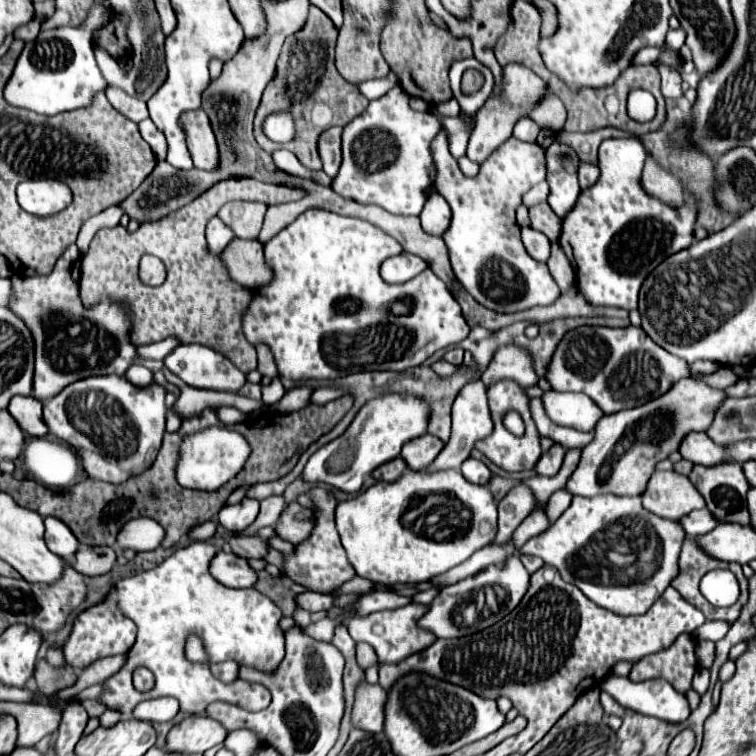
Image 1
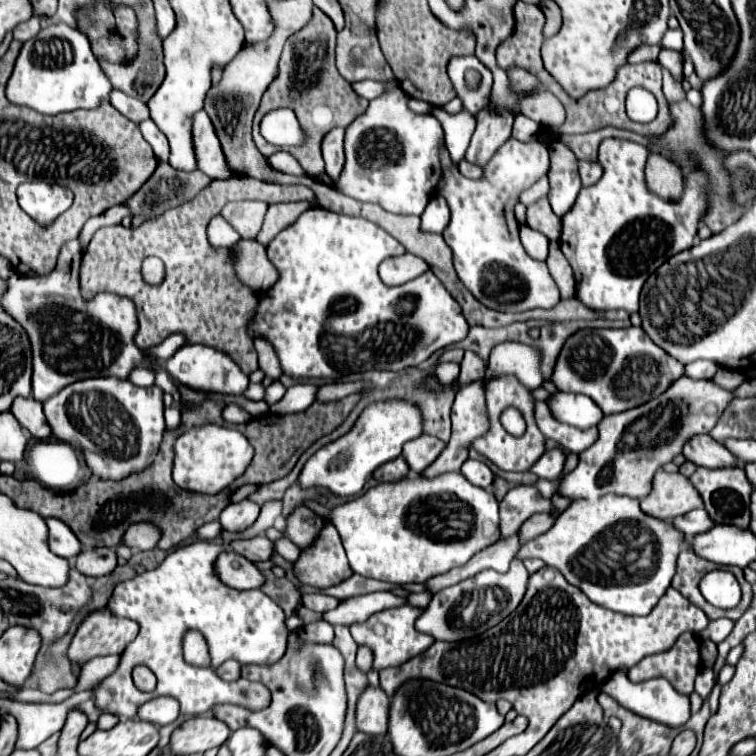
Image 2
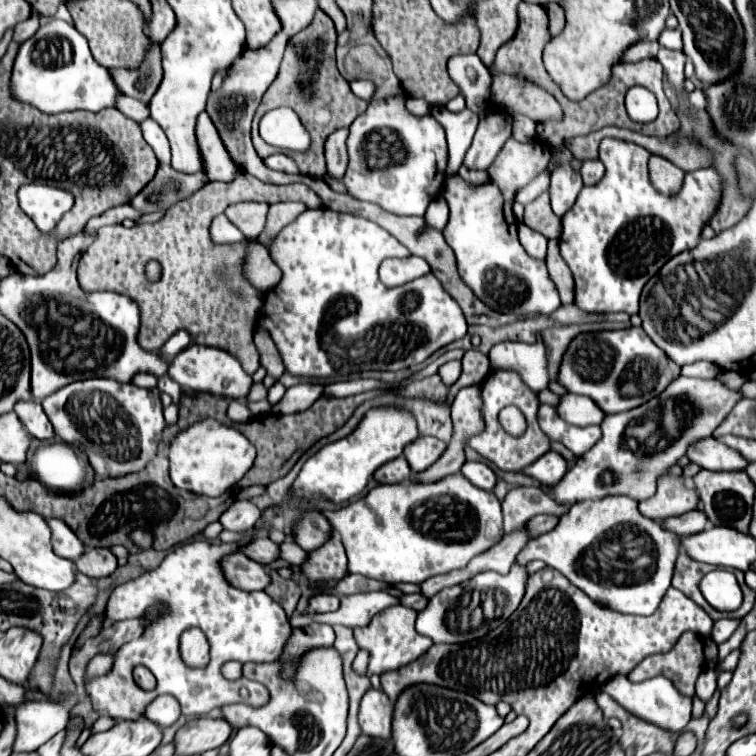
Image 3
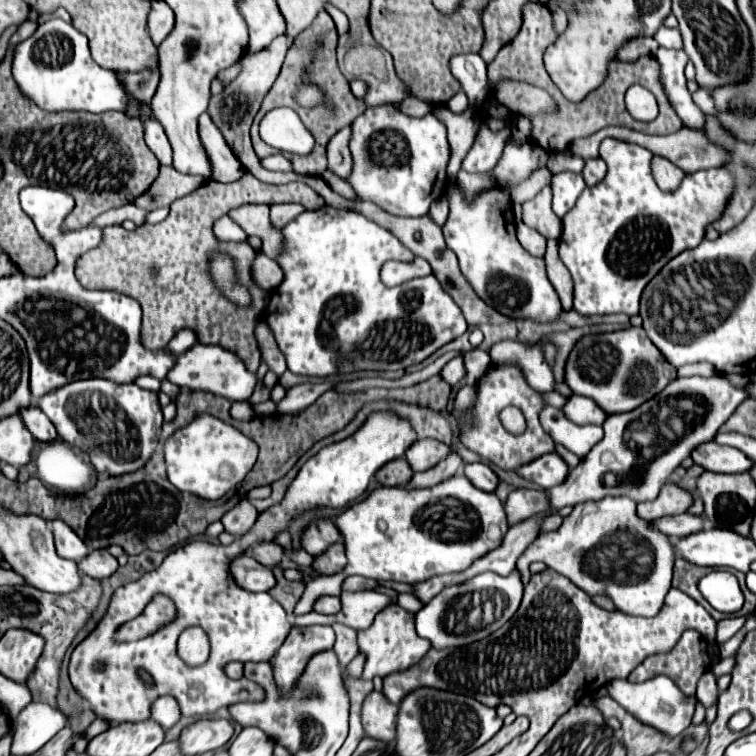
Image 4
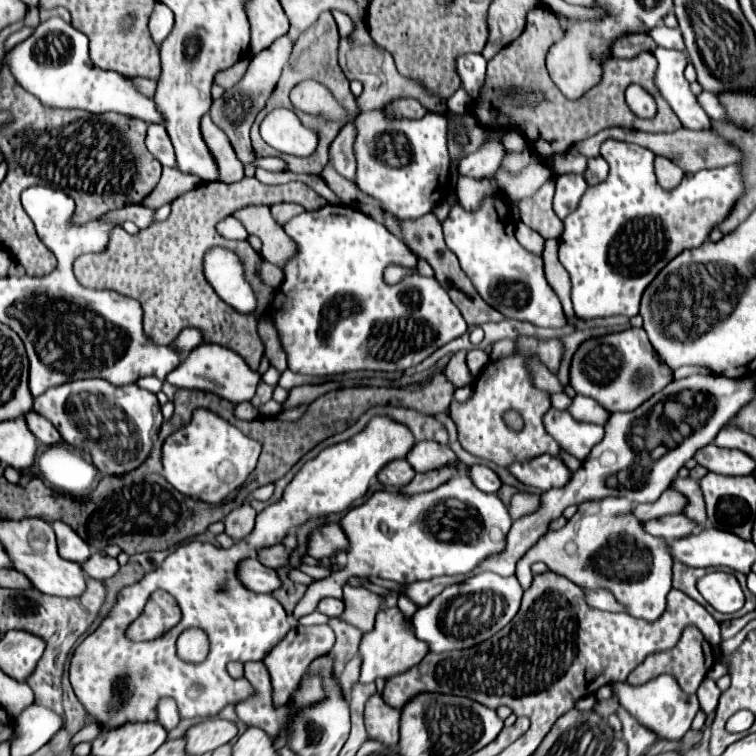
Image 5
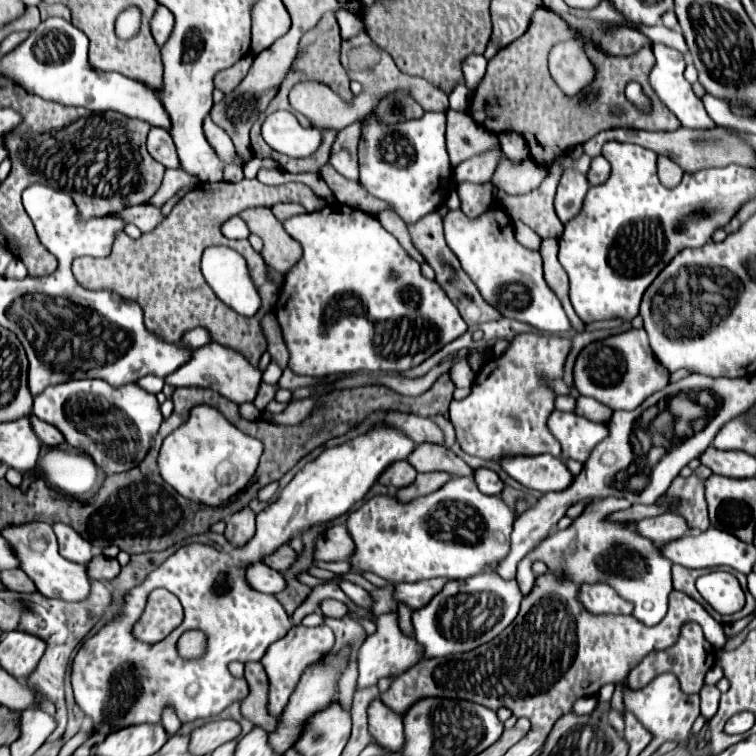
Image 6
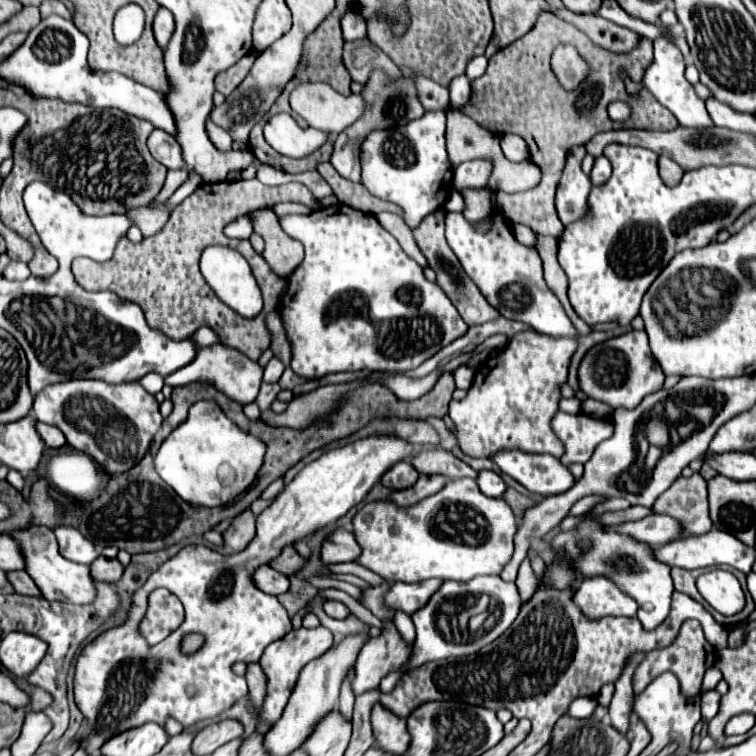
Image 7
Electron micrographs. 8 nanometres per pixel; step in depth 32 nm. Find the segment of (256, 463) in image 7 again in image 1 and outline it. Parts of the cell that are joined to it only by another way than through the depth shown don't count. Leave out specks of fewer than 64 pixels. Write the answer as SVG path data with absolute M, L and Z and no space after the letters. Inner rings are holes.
M212 426L200 434L192 434L184 438L184 442L180 444L180 462L178 462L176 478L184 488L216 490L244 468L248 454L250 454L250 446L242 434L222 426Z

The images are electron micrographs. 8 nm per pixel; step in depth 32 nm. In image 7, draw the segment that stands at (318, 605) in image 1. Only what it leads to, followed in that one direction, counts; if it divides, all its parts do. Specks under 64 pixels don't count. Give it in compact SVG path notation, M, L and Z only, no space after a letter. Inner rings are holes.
M326 600L324 602L324 612L332 618L338 618L338 620L350 616L350 610L342 602L336 602L336 600Z

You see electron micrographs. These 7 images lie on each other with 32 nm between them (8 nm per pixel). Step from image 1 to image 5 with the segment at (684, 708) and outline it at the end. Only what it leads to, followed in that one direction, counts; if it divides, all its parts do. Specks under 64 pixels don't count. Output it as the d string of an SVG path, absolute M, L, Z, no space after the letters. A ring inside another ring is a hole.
M668 674L656 676L646 684L640 686L632 686L628 682L616 682L612 684L613 697L616 698L619 704L626 708L640 724L648 726L650 730L654 730L660 738L666 740L678 740L686 734L686 730L690 728L700 704L698 698L692 694L684 694L680 690L680 686L676 684L676 680Z

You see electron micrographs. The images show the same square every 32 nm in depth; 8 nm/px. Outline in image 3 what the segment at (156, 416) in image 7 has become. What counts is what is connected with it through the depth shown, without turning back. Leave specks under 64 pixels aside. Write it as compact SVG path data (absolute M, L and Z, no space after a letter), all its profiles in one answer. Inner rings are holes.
M90 378L90 380L72 382L60 388L56 394L50 394L48 398L44 398L42 408L48 420L52 422L56 436L68 444L80 442L84 446L86 456L94 460L92 462L94 472L106 478L120 478L130 472L140 472L154 458L158 442L162 438L162 430L164 430L160 390L144 390L134 386L132 382L122 384L112 378Z

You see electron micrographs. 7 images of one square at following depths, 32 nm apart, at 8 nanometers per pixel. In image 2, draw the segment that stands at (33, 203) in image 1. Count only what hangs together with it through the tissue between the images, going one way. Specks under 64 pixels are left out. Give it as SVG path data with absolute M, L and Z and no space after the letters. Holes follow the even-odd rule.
M24 182L18 186L18 202L40 224L50 224L70 208L70 190L50 182Z

